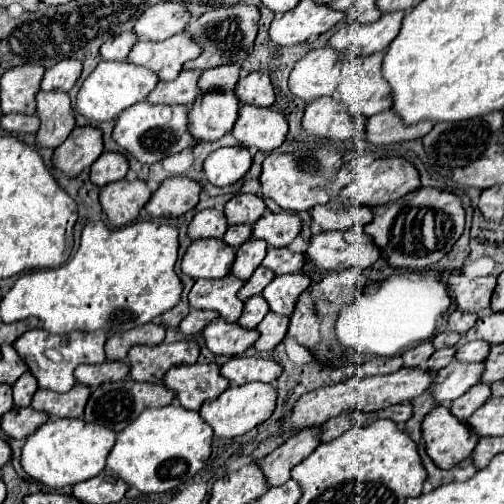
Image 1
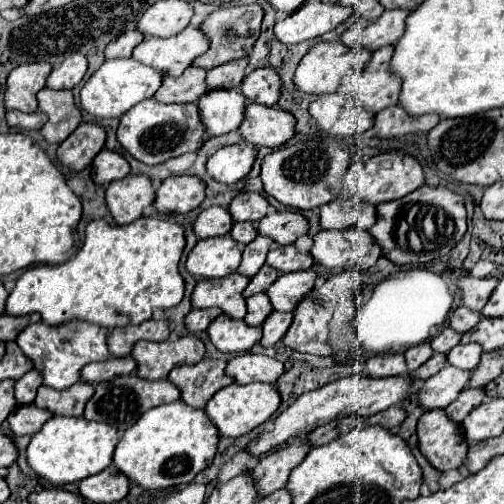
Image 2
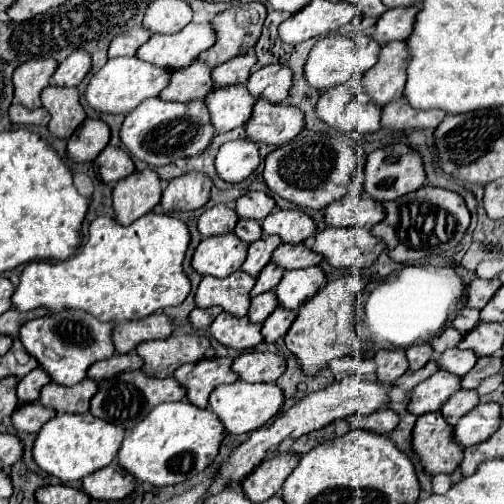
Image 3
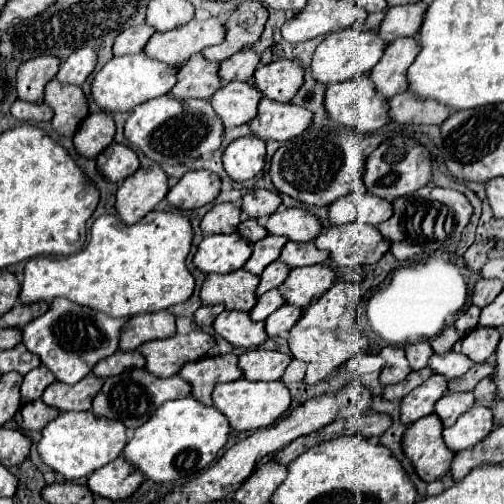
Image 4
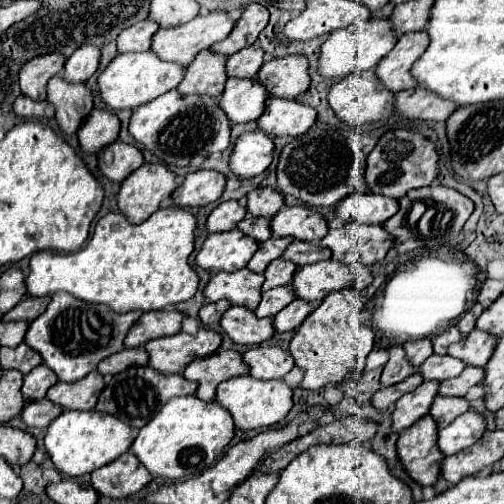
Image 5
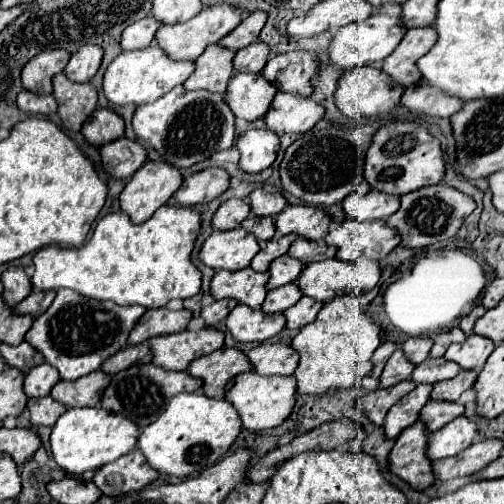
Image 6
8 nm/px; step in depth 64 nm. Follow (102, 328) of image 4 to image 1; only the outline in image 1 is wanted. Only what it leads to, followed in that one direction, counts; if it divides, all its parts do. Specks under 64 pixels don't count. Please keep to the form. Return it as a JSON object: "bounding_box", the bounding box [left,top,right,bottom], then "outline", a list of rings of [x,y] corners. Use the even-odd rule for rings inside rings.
{"bounding_box":[14,328,106,392],"outline":[[[36,328],[32,332],[24,332],[20,340],[16,340],[14,348],[20,354],[20,358],[28,364],[32,376],[38,380],[40,388],[54,390],[54,392],[68,392],[76,380],[74,380],[74,368],[80,364],[100,364],[106,360],[104,356],[104,342],[106,336],[84,334],[84,332],[72,332],[68,336],[56,336],[50,332],[44,332],[42,328]]]}

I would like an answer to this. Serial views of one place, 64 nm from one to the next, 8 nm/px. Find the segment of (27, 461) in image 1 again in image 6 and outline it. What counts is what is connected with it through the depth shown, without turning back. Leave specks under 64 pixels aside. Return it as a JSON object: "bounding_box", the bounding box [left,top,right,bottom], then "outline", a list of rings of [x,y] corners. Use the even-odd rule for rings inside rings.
{"bounding_box":[50,406,138,476],"outline":[[[100,406],[66,410],[56,420],[50,434],[54,460],[70,476],[84,474],[88,470],[98,470],[100,466],[118,460],[120,456],[134,450],[136,440],[138,440],[138,426],[132,424],[132,420],[124,420],[124,416],[106,412]]]}

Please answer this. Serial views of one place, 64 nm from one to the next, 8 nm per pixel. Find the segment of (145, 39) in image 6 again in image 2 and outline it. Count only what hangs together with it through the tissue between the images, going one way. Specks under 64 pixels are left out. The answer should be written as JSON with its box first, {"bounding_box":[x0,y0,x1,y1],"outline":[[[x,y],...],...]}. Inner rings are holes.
{"bounding_box":[104,30,144,58],"outline":[[[128,30],[104,48],[104,56],[106,58],[130,58],[134,46],[138,46],[142,40],[144,36],[138,30]]]}

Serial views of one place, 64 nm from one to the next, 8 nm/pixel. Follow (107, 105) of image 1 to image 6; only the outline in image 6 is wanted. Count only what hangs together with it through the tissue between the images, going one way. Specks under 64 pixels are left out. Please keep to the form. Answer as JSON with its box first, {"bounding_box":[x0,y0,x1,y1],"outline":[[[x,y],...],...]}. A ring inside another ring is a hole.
{"bounding_box":[104,44,194,106],"outline":[[[150,44],[150,48],[144,50],[132,50],[122,52],[118,58],[112,60],[104,74],[104,96],[112,106],[126,106],[126,104],[148,104],[170,92],[174,86],[184,84],[184,80],[192,74],[194,62],[174,62],[156,44]]]}

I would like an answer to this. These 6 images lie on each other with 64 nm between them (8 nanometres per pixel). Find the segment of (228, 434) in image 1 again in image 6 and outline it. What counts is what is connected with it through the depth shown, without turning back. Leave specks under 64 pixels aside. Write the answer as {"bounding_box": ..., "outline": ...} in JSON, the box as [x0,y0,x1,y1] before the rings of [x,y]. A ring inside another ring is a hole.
{"bounding_box":[224,372,296,430],"outline":[[[246,372],[232,378],[224,388],[224,398],[238,410],[242,426],[248,430],[266,430],[282,424],[294,408],[296,380],[294,376],[258,376],[256,372]]]}

